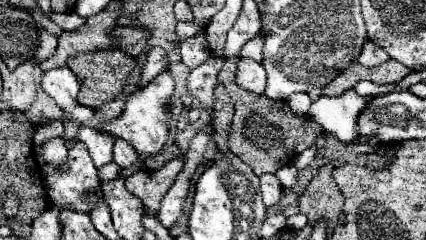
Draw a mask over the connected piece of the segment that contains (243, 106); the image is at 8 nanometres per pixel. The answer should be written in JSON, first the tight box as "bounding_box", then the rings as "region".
{"bounding_box":[218,58,324,176],"region":[[[226,58],[224,66],[218,74],[218,82],[226,86],[232,102],[234,102],[234,118],[228,132],[228,146],[234,156],[246,162],[258,176],[276,174],[282,166],[292,164],[292,160],[306,148],[310,148],[316,138],[324,132],[320,124],[316,124],[310,116],[296,116],[288,102],[270,100],[264,94],[254,94],[240,88],[234,80],[238,58]]]}

